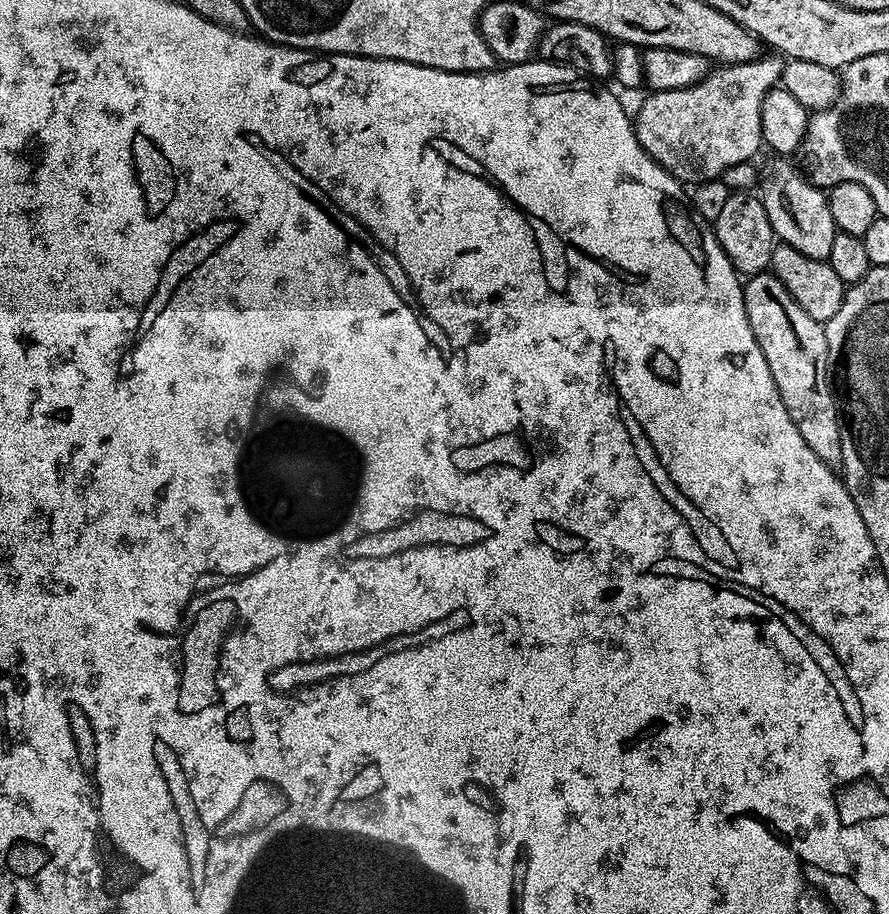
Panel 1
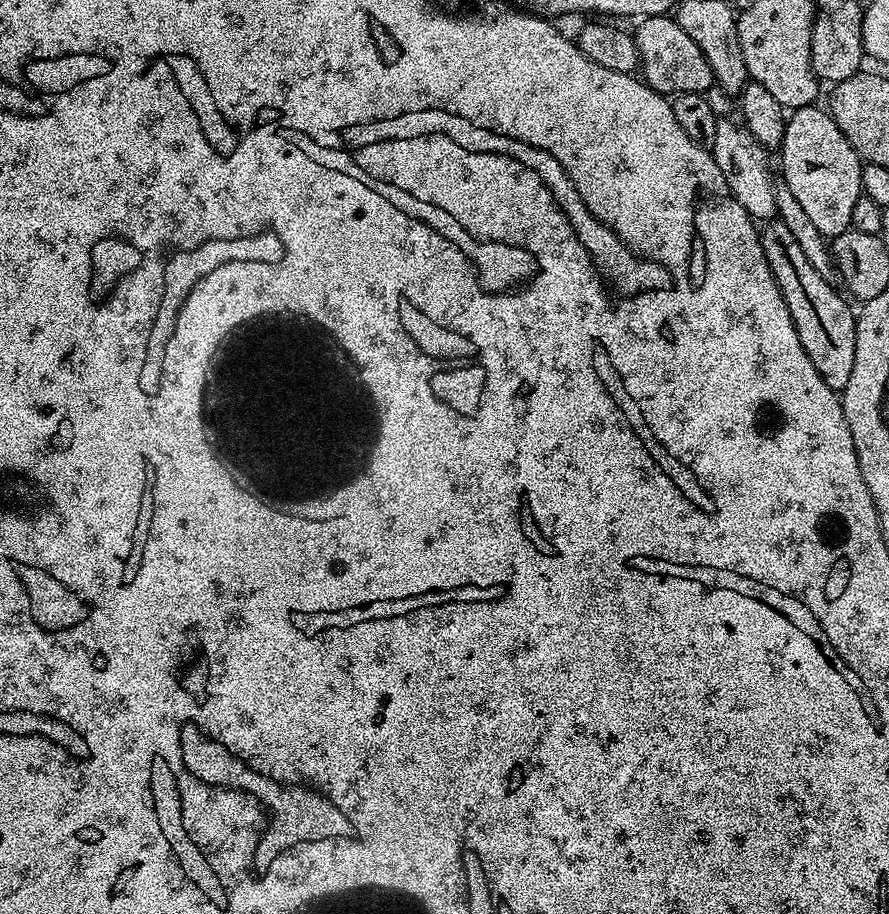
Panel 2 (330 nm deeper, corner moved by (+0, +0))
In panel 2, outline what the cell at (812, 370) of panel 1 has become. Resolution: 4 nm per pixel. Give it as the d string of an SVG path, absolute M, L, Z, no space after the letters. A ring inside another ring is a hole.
M777 218L767 221L759 229L759 234L762 250L766 254L770 270L778 282L780 293L790 310L790 318L794 322L798 338L802 342L810 362L814 362L818 374L822 374L826 386L842 390L846 386L846 382L850 382L850 373L854 371L854 342L856 341L856 316L854 312L848 309L847 302L828 285L829 281L826 277L818 274L818 270L814 270L814 266L810 266L806 254L802 254L802 246L798 246L794 234L781 220Z

